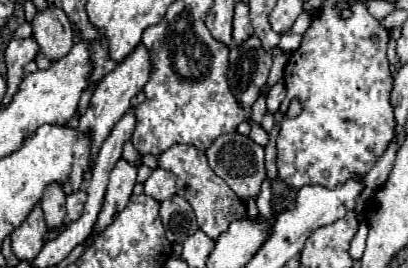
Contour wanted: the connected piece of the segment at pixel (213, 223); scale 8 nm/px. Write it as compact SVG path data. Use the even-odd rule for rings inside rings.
M185 143L173 145L165 153L159 155L159 167L173 171L173 175L177 177L177 193L179 193L179 197L189 201L189 205L195 211L199 229L207 237L211 237L213 241L221 233L225 233L225 229L229 229L229 225L233 221L239 221L239 219L243 219L247 215L245 201L241 197L237 197L231 191L231 187L221 177L217 177L213 173L213 169L207 163L207 157L205 157L203 149L197 149L195 145L185 145Z

